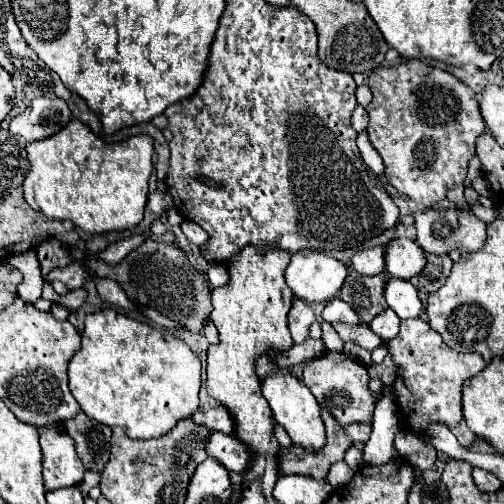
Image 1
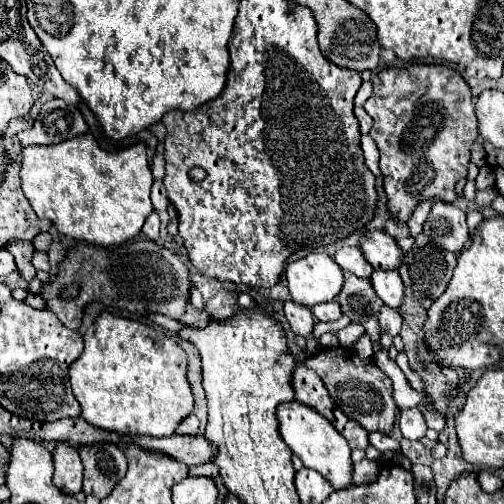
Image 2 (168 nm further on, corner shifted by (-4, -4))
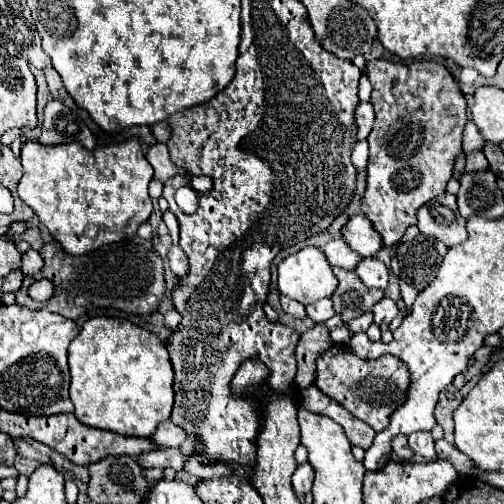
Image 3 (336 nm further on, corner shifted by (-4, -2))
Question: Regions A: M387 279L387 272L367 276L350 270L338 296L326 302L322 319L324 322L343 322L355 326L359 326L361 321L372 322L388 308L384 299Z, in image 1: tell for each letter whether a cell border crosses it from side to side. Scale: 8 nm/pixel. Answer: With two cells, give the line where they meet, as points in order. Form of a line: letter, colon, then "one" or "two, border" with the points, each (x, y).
A: two, border (338, 295), (350, 307), (361, 320)

